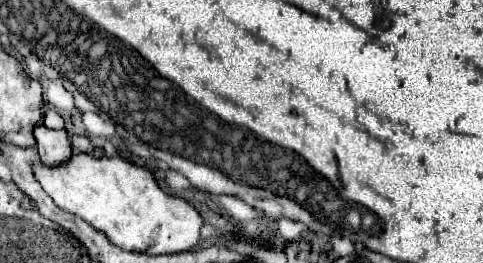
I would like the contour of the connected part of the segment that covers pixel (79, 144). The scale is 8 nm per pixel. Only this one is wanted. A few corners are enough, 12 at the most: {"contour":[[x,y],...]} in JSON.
{"contour":[[72,136],[76,152],[94,154],[94,146],[86,136]]}

